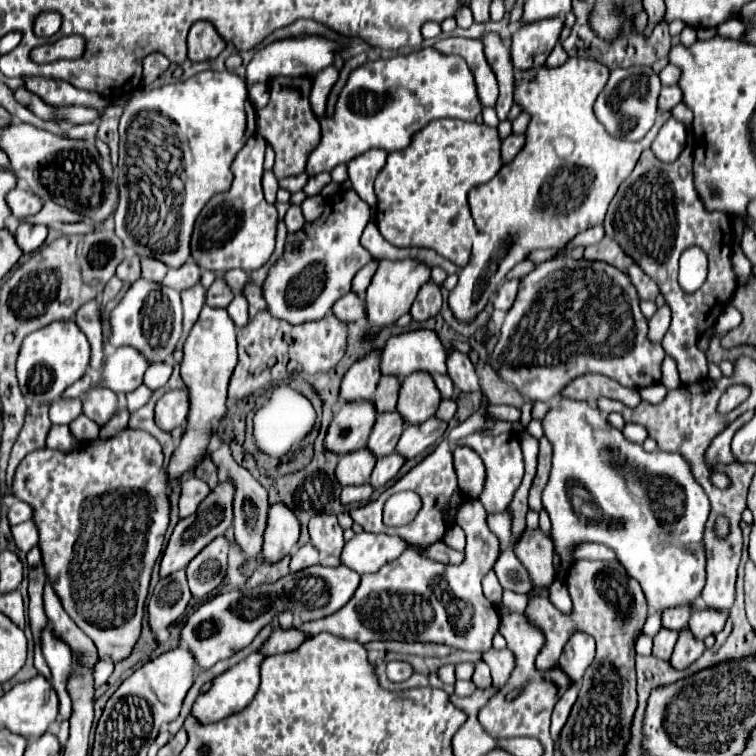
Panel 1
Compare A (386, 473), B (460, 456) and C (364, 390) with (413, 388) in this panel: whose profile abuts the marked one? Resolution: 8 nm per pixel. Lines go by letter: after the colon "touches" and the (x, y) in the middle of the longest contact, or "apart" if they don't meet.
A: apart
B: apart
C: apart

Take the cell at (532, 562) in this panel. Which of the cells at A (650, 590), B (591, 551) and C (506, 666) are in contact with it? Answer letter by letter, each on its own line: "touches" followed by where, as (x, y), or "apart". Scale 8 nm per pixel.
A: touches (553, 543)
B: apart
C: apart

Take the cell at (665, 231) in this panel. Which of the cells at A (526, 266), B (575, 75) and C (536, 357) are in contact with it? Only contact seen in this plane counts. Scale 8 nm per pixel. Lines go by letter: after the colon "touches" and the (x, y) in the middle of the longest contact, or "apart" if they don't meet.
A: apart
B: touches (621, 183)
C: touches (663, 349)

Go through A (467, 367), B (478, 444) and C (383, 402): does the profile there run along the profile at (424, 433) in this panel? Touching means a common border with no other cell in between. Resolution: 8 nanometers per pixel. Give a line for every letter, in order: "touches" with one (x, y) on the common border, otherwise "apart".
A: apart
B: apart
C: apart

